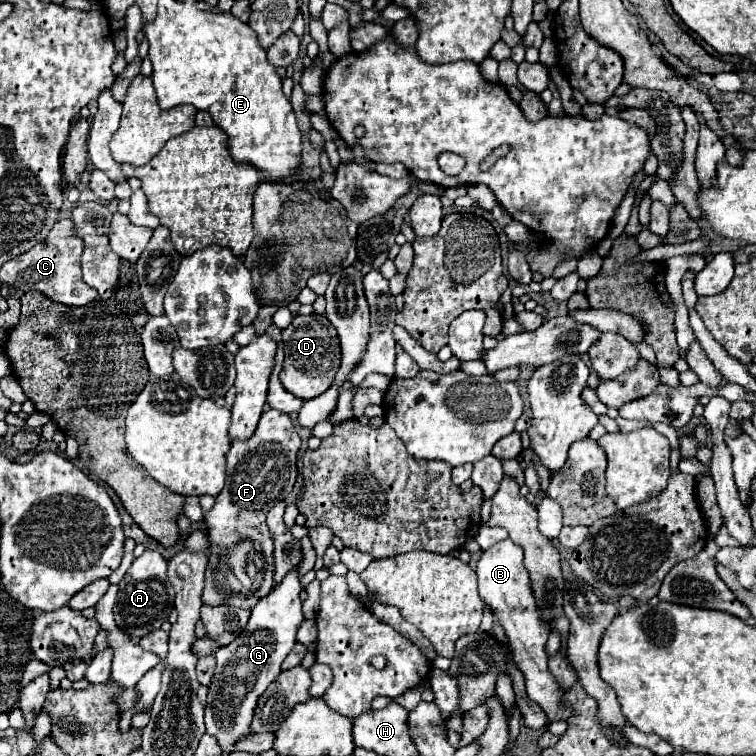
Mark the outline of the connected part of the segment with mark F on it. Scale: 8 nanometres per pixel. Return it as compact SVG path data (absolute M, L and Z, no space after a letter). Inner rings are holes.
M277 409L265 411L259 425L249 439L237 439L227 453L227 479L223 491L217 495L211 511L205 513L205 525L209 533L209 563L205 569L203 603L233 605L251 609L261 597L273 589L273 539L269 535L265 517L273 503L285 501L297 479L297 451L301 437L287 413ZM227 575L233 575L245 591L221 591L227 585Z

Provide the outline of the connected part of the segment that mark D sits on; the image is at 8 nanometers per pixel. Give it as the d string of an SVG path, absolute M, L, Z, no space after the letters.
M299 315L291 321L287 329L283 329L283 349L285 361L279 373L283 387L297 395L299 399L313 399L325 393L333 385L333 375L339 367L339 337L335 327L325 319L325 315Z

